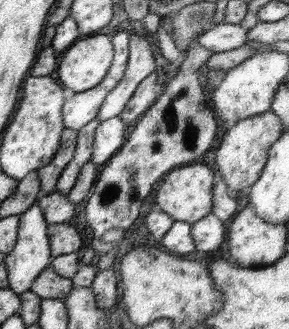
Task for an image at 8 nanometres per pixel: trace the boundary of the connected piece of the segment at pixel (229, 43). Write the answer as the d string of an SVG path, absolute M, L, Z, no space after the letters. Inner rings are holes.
M221 22L205 30L197 41L212 53L223 53L247 43L247 32L248 30L241 24Z

